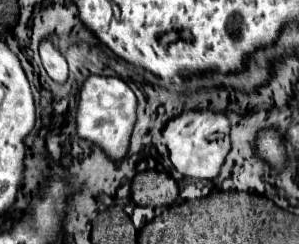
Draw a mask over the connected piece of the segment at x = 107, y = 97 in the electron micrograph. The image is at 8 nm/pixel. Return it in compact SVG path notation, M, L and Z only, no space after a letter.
M89 75L79 91L77 135L99 147L109 159L121 161L129 153L131 133L137 121L137 97L119 77Z

